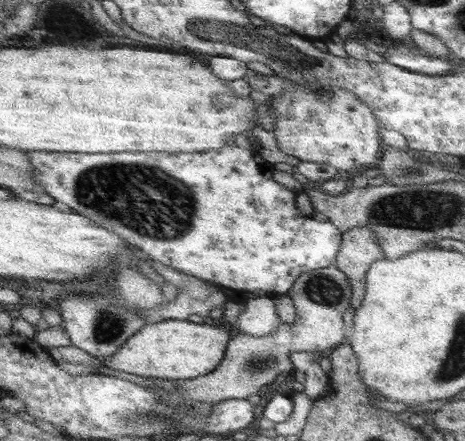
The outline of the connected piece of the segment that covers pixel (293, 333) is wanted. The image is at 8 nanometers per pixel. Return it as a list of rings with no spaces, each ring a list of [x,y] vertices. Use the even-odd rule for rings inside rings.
[[[336,265],[321,268],[318,271],[305,272],[288,294],[294,299],[297,321],[286,324],[268,336],[250,336],[246,333],[234,333],[228,343],[225,359],[209,375],[192,380],[176,380],[184,391],[162,392],[168,402],[181,409],[192,409],[196,402],[216,404],[223,400],[246,399],[258,394],[262,386],[274,382],[282,372],[294,371],[290,361],[291,352],[322,352],[336,348],[346,342],[344,336],[344,314],[351,307],[354,296],[349,276]]]

